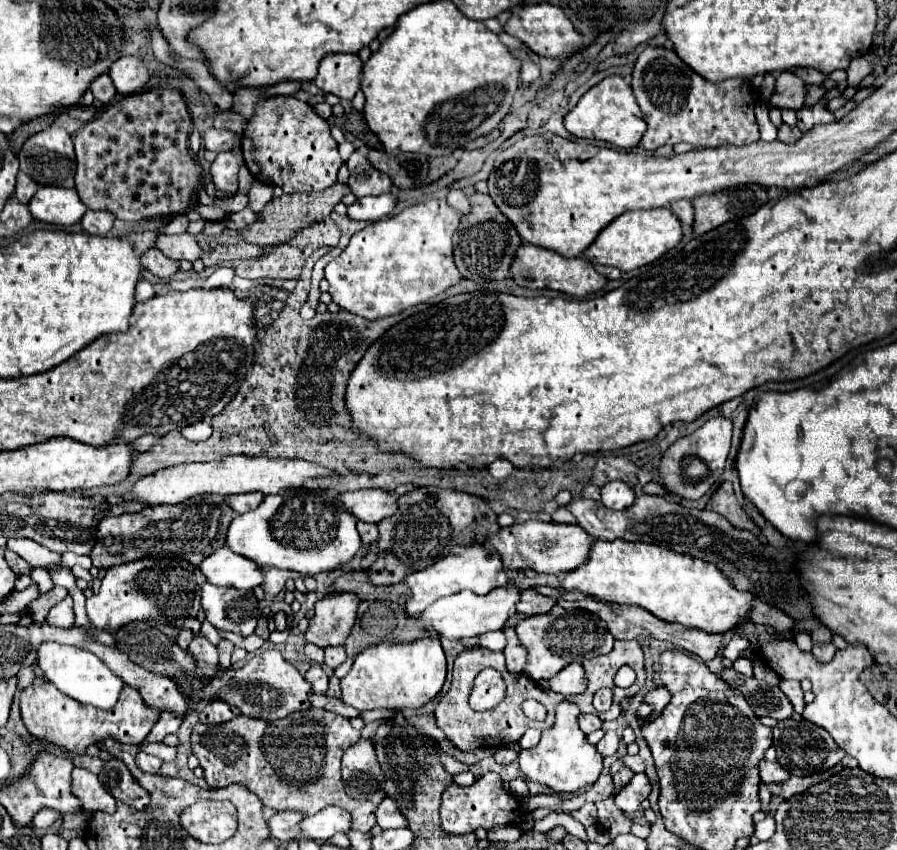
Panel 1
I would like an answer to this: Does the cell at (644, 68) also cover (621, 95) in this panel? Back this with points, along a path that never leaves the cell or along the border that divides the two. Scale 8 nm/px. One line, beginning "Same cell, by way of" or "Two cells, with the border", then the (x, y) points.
Two cells, with the border (629, 80), (635, 100), (647, 123), (647, 131), (641, 140), (639, 148)

